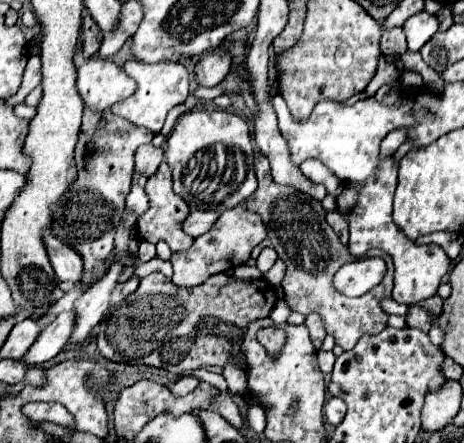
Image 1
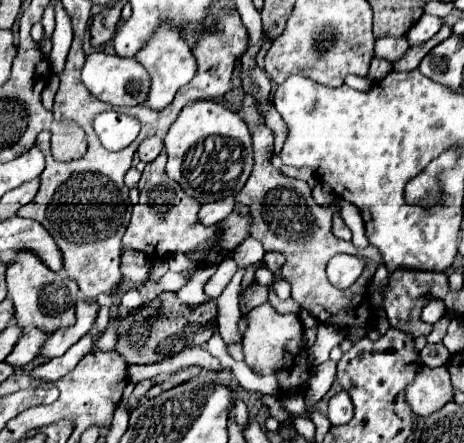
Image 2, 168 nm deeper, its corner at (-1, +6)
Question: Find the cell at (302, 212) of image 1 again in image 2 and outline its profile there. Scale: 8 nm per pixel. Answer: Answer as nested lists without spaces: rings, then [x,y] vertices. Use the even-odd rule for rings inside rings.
[[[260,124],[258,130],[252,132],[252,144],[254,144],[254,168],[244,188],[236,194],[236,202],[248,204],[252,210],[250,236],[260,240],[264,250],[276,250],[286,256],[286,264],[282,266],[282,276],[284,280],[290,282],[292,298],[300,304],[300,308],[304,308],[324,324],[338,324],[350,330],[352,328],[368,330],[372,326],[372,310],[370,310],[366,286],[376,272],[376,266],[382,262],[380,252],[376,252],[376,248],[372,246],[358,250],[354,248],[352,242],[336,240],[336,236],[332,236],[332,216],[334,216],[332,206],[326,208],[318,206],[306,182],[288,178],[278,170],[272,170],[270,156],[274,148],[274,132],[268,126]],[[340,252],[362,258],[366,262],[364,272],[370,272],[370,274],[362,274],[358,282],[354,282],[352,288],[348,290],[334,288],[326,278],[328,260]]]

